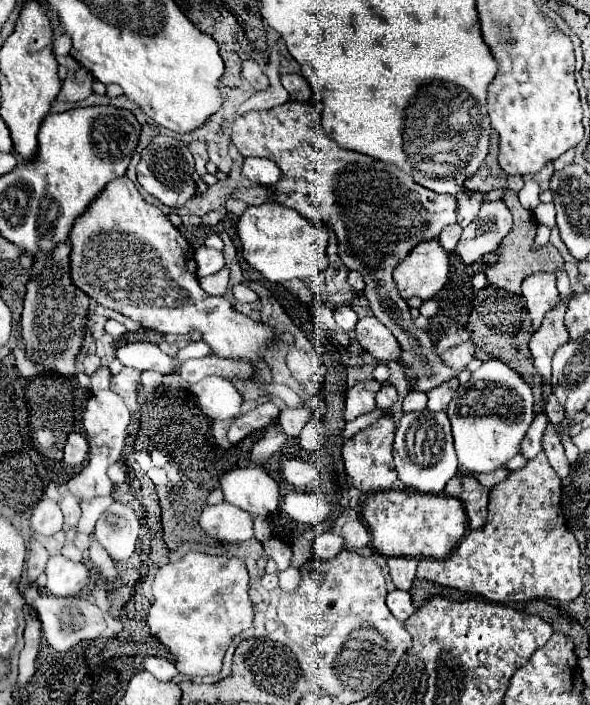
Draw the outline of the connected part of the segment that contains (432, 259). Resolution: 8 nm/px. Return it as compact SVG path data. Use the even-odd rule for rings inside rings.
M439 239L419 243L403 263L393 271L399 295L407 301L411 297L431 299L447 283L449 257L441 249Z

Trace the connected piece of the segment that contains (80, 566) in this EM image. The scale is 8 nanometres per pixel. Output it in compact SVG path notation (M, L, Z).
M63 555L50 557L47 562L47 589L59 597L79 595L89 585L91 571L85 563L75 563Z

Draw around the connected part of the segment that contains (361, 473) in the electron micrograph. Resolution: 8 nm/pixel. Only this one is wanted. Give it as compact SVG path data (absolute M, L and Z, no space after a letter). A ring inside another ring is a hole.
M379 419L375 425L359 431L355 437L345 441L343 445L343 461L345 461L345 471L353 479L353 487L361 491L363 497L371 493L381 493L387 489L397 487L397 477L395 477L395 467L393 467L393 433L395 425L391 419Z

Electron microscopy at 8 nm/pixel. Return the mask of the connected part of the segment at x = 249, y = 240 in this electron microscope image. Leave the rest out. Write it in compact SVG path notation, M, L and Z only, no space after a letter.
M279 203L247 207L245 213L239 217L237 233L243 243L245 261L273 283L289 279L307 279L329 265L327 231L321 225L297 213L295 209L287 209Z

